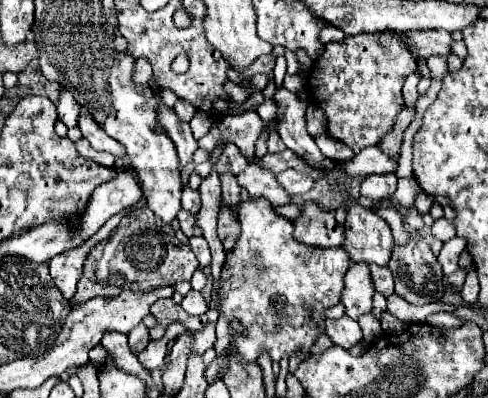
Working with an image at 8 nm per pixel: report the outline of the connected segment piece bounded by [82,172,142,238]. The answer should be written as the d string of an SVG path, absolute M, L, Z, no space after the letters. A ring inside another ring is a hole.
M130 172L116 174L114 180L94 190L90 198L90 206L86 208L86 218L82 218L82 224L84 224L82 236L90 238L102 228L102 224L108 218L136 204L140 198L142 198L142 190L138 186L138 180Z

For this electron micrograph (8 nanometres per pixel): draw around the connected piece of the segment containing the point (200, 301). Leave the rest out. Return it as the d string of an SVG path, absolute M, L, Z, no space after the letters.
M190 290L190 292L184 296L182 308L188 310L188 314L204 314L204 312L208 312L206 300L204 300L202 294L196 292L196 290Z

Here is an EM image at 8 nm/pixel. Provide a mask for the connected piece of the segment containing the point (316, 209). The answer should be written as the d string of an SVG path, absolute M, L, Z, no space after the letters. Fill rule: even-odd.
M306 202L304 214L296 220L296 238L314 246L342 246L344 228L336 222L330 210L320 208L316 202Z

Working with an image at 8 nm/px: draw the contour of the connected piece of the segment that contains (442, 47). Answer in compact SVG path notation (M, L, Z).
M426 30L426 32L406 32L410 44L412 44L412 54L430 58L430 56L442 56L448 58L452 54L452 36L446 30Z

